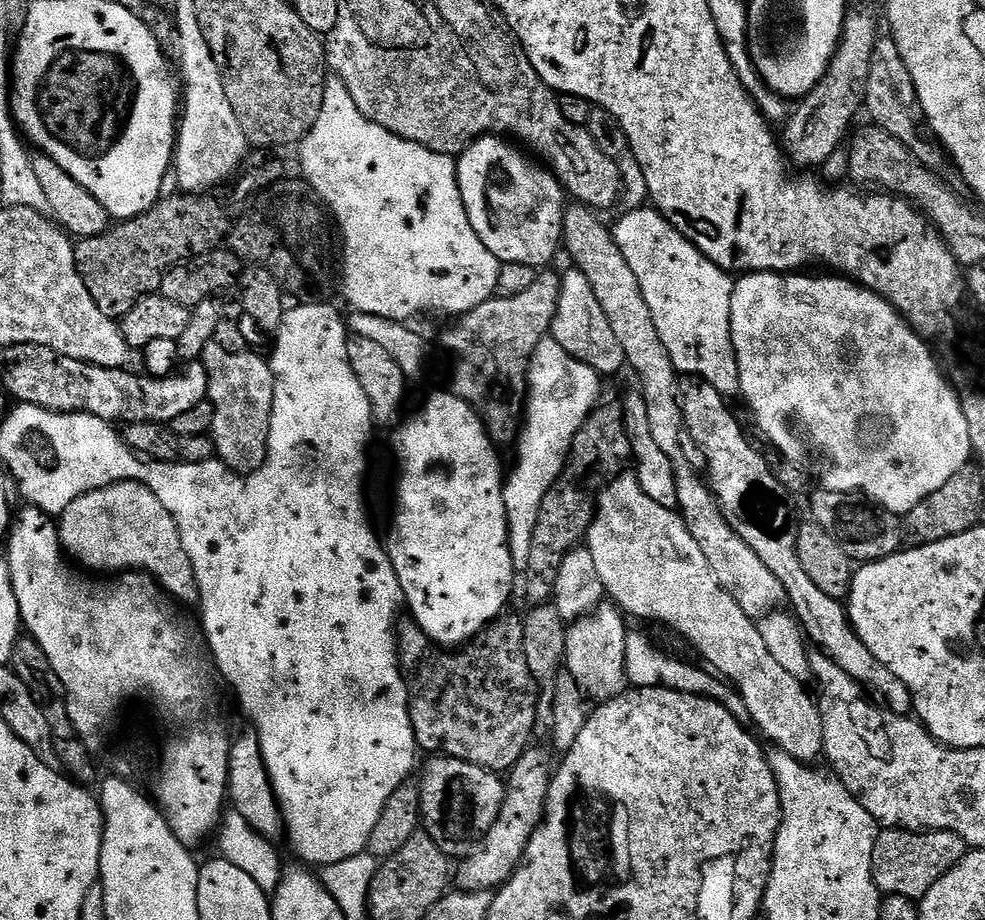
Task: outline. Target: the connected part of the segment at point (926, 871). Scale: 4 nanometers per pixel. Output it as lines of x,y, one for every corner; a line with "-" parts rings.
884,828
874,842
872,877
881,893
919,901
930,886
942,878
969,851
968,843
953,832
908,832
904,828

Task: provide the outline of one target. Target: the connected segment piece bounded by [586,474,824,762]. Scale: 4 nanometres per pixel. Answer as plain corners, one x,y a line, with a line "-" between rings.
628,475
617,476
601,492
596,505
596,517
592,519
586,537
586,546
594,554
594,566
598,569
598,578
602,578
607,599
629,617
657,620
658,623
673,628
678,635
685,636
696,647
697,654
701,656
699,659
705,665
713,664
717,668
713,669
740,693
740,697
746,702
746,710
750,710
755,731
765,741
770,740
779,751
790,754
795,760
819,761
824,754
820,705
813,693
811,696
804,689
807,688
805,681
794,678
794,674
778,666
762,638
759,623
751,620
742,606
738,606
738,602
730,598
722,582
718,582
718,574
710,570
710,562
706,562
702,546
698,546
694,534
690,534
679,511
673,510
669,505
654,502
654,498
650,498
650,494
646,494
646,490
640,485
639,475

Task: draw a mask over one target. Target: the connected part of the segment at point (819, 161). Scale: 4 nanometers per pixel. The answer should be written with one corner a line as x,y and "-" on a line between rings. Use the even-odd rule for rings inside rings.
854,8
845,15
840,45
836,47
823,78
816,83
812,92
795,105
794,111
783,125
782,144
786,149
787,159
793,165
796,163
800,170
819,169
828,161
830,154
841,151
843,144
840,143
843,140
845,143
853,127
852,119
859,112
861,115
864,108
866,78
870,72
878,33
875,14
868,8

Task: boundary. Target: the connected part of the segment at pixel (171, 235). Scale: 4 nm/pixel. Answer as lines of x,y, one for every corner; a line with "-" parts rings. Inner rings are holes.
177,194
165,195
156,201
149,212
133,220
125,220
109,227
107,232
97,236
85,236
75,241
76,265
82,282
86,282
86,290
90,290
90,298
111,320
119,321
142,299
159,293
162,278
168,269
176,264
183,264
195,256
201,256
221,247
227,241
234,220
228,216
227,199
215,200
212,194

